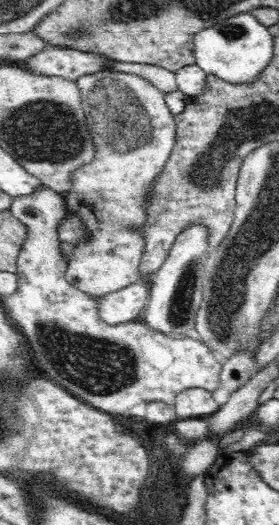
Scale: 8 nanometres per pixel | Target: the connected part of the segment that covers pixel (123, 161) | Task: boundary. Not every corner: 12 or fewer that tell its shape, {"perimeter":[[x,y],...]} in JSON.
{"perimeter":[[81,75],[96,156],[70,175],[66,211],[88,238],[73,287],[135,283],[147,191],[177,126],[138,75]]}

